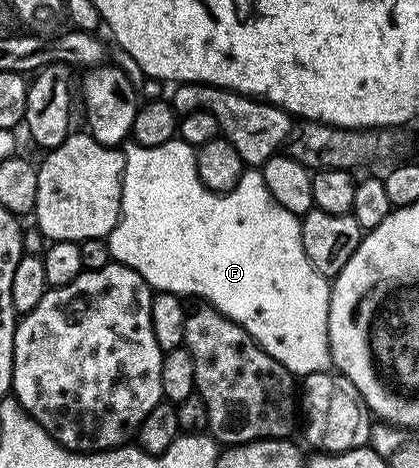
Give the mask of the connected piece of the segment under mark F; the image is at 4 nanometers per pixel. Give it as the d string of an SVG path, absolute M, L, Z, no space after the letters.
M174 139L159 147L130 148L125 153L121 188L121 220L108 235L110 258L136 269L154 291L206 297L212 308L244 327L262 349L294 375L324 373L331 365L329 350L330 282L307 259L301 242L301 223L267 191L263 175L249 167L233 189L216 195L197 178L194 146Z

